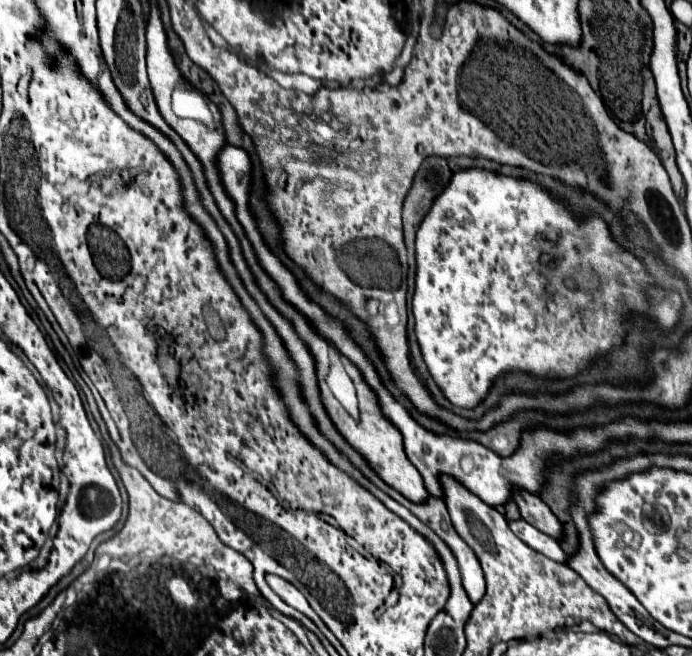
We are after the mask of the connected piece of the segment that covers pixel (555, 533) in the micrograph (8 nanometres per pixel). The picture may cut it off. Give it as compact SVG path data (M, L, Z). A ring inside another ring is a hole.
M516 491L514 501L520 507L522 519L528 521L532 527L540 529L542 533L550 535L556 541L560 541L564 537L562 523L558 521L558 517L550 511L550 507L538 495L532 495L532 493L526 493L526 491Z

